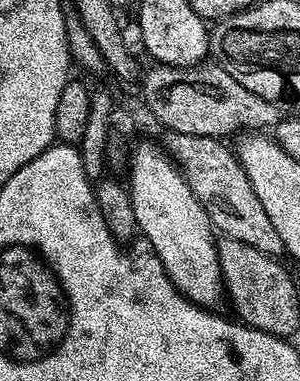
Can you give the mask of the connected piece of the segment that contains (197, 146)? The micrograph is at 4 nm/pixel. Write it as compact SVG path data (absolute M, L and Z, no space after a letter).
M169 131L166 136L163 146L169 158L185 174L185 180L207 209L209 222L214 228L224 238L243 241L243 245L251 245L259 249L259 253L284 256L283 241L279 241L279 233L275 233L275 225L271 225L271 217L267 217L263 201L259 201L251 181L247 181L247 173L243 173L243 165L236 154L230 148L228 151L221 139L213 139L209 135L181 135L177 131Z

